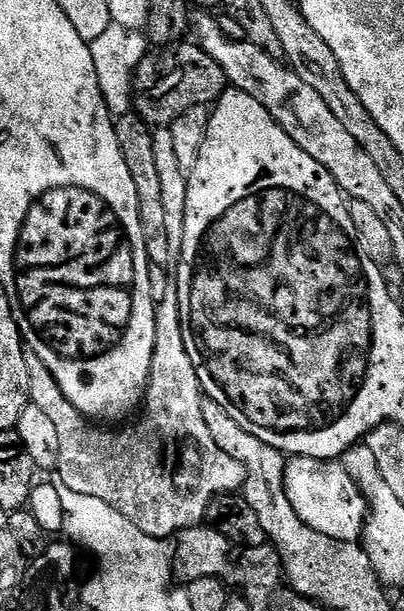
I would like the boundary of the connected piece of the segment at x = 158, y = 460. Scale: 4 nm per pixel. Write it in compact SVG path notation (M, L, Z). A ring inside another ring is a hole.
M170 290L156 310L154 358L137 424L97 426L62 394L54 374L41 360L28 361L31 403L46 410L58 430L59 483L74 494L102 498L102 502L130 518L138 530L161 538L172 538L183 528L193 528L207 517L212 499L244 487L243 466L230 458L210 434L203 408L206 400L186 350L185 323L181 293L179 296L176 290Z

